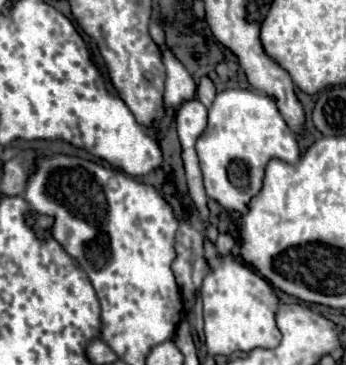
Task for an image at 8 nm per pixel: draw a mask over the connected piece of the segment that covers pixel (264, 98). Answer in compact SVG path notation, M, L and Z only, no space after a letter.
M224 89L208 109L208 127L196 141L196 153L208 197L224 209L246 213L248 201L260 191L264 167L272 157L288 163L300 159L296 133L280 115L272 97L250 89Z

